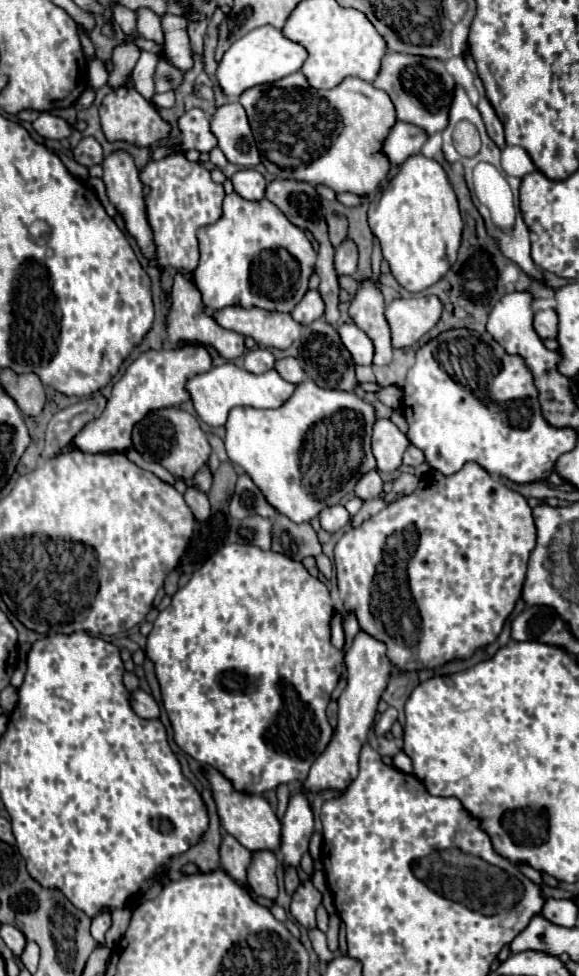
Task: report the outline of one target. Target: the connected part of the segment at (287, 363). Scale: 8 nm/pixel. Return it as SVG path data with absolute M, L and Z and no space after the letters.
M285 357L285 359L275 361L275 371L279 371L279 375L287 379L289 383L301 383L305 379L303 367L295 357Z

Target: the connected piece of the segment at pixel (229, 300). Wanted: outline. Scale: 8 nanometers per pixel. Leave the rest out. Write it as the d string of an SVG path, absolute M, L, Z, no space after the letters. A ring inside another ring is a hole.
M237 193L225 195L221 217L197 231L199 265L193 281L209 309L227 305L261 307L291 313L307 293L307 281L315 271L317 253L305 231L295 227L271 201L247 201Z

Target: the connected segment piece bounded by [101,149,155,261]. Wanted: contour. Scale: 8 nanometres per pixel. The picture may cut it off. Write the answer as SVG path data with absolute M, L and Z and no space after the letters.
M119 149L119 151L113 151L109 157L105 157L105 161L101 163L103 167L103 181L105 181L105 187L107 187L107 195L111 199L111 203L117 207L117 211L121 213L121 217L125 219L127 223L127 229L129 233L137 239L137 245L143 249L145 257L153 259L155 261L155 243L153 243L153 233L151 233L151 227L147 223L147 217L145 217L145 199L143 199L143 183L139 179L139 171L133 163L133 157Z

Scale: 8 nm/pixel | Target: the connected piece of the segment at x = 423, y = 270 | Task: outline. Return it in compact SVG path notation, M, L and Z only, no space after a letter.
M423 155L409 157L401 165L401 171L385 187L381 187L375 193L369 205L369 227L381 243L383 259L389 263L393 277L403 289L411 293L419 293L435 285L455 263L461 244L461 231L463 231L463 221L461 221L460 209L457 207L457 199L447 181L443 167L437 161L427 159Z

